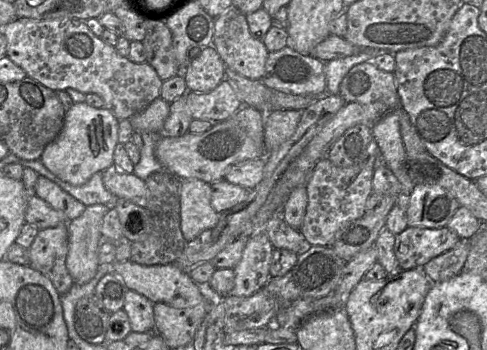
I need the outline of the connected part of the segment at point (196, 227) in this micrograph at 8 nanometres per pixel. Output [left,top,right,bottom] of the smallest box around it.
[180,178,219,241]

